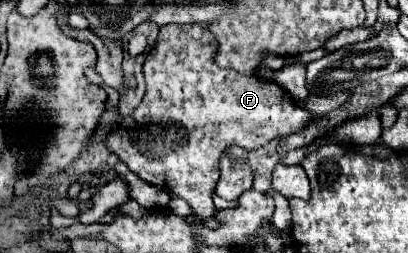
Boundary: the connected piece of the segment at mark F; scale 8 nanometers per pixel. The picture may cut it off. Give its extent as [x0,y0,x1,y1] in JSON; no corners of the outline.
[105,24,323,218]

